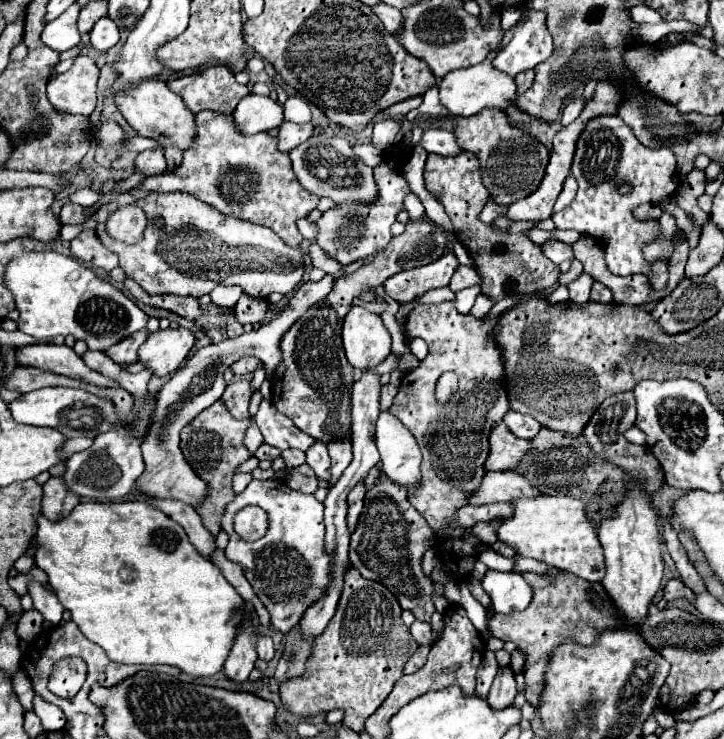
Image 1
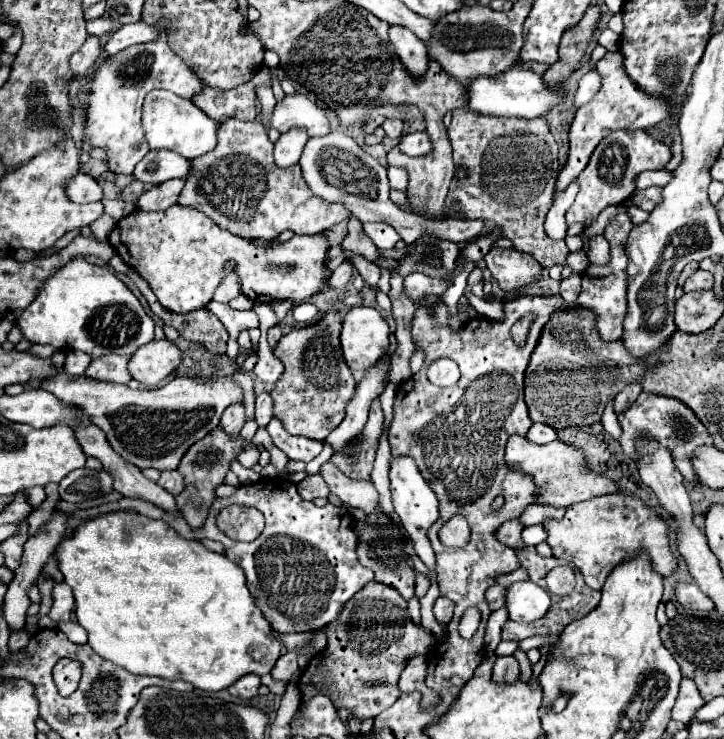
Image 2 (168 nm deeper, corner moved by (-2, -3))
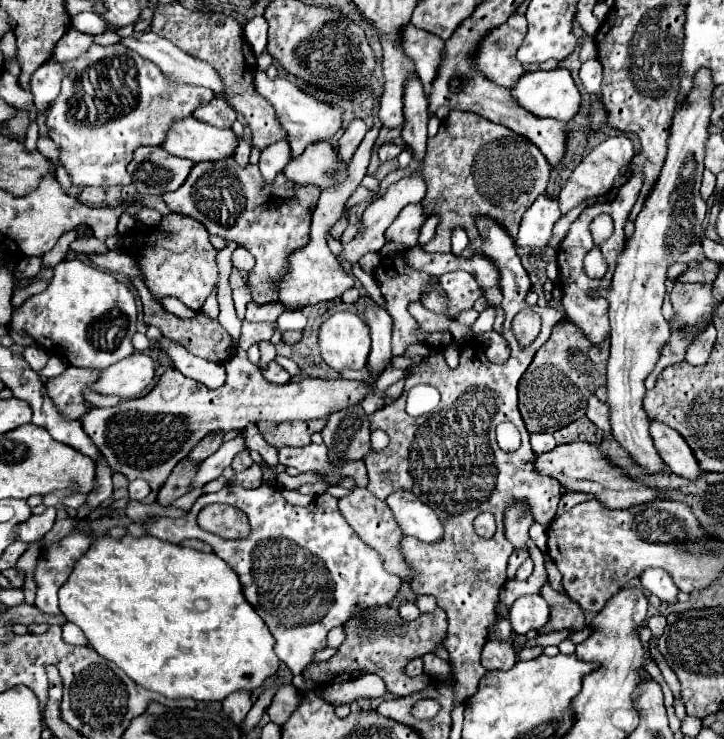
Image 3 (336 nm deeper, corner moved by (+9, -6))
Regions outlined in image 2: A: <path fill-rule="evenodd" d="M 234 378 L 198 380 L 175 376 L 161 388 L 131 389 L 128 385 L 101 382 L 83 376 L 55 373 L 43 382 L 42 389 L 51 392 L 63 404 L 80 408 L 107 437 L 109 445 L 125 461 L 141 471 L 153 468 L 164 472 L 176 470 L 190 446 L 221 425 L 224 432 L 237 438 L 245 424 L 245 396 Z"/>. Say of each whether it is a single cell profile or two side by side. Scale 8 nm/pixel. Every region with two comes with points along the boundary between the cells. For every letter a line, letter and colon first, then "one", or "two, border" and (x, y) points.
A: two, border (242, 405), (239, 403), (229, 405), (221, 414), (220, 424)

